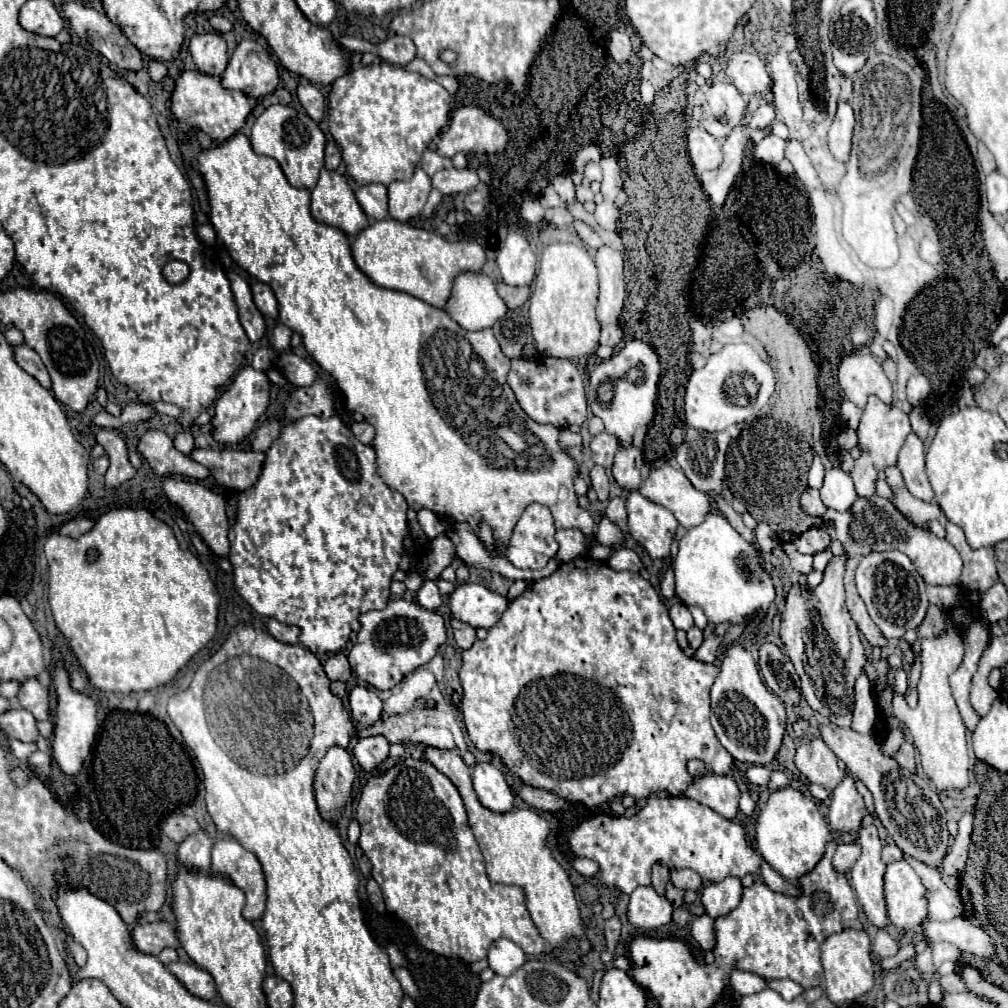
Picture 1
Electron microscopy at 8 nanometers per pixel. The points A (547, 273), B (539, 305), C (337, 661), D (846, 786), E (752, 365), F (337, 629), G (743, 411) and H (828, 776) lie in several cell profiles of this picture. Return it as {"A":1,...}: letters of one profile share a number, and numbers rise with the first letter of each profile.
{"A":1,"B":1,"C":2,"D":3,"E":4,"F":5,"G":4,"H":6}

